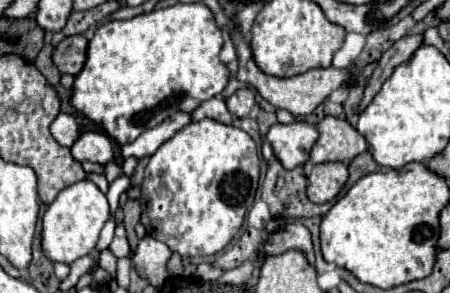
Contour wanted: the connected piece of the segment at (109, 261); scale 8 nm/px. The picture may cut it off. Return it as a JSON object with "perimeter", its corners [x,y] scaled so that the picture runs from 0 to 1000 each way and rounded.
{"perimeter":[[[233,850],[229,863],[224,863],[224,911],[238,925],[238,932],[247,932],[247,939],[256,939],[256,911],[260,911],[260,877],[242,857],[242,850]]]}

